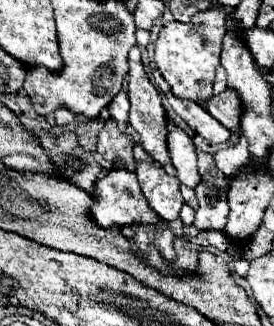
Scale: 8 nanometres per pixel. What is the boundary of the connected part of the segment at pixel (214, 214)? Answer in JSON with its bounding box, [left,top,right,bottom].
[182,174,230,240]

